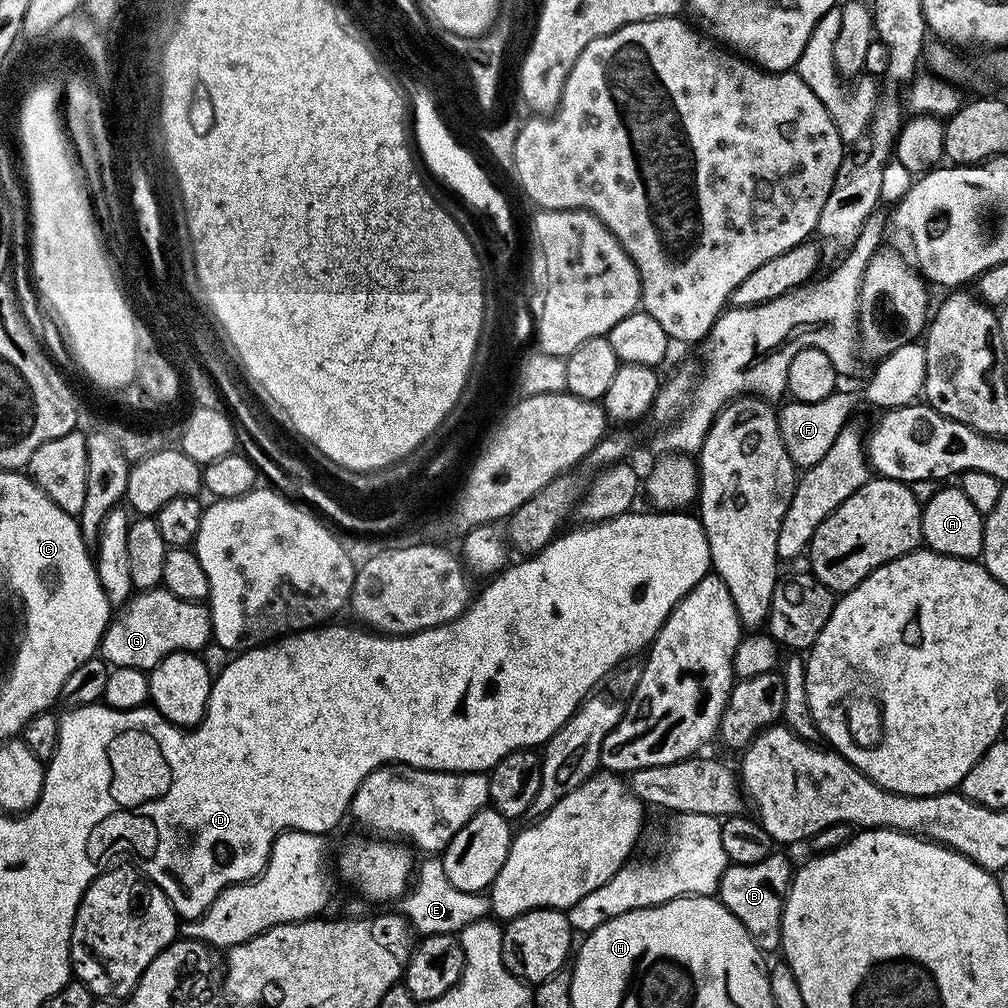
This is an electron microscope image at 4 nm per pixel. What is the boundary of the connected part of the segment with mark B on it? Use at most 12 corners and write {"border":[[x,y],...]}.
{"border":[[729,863],[721,904],[761,953],[780,952],[794,864]]}

